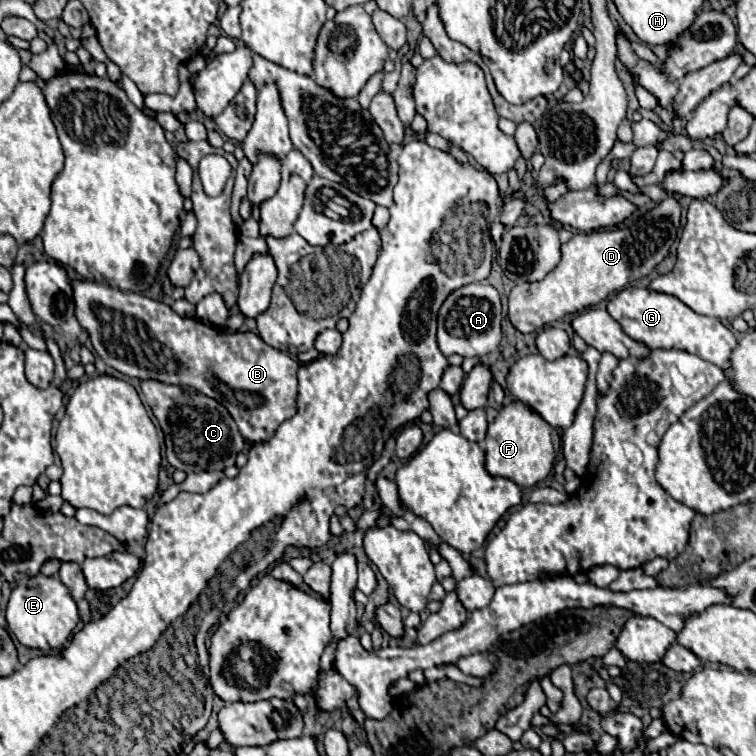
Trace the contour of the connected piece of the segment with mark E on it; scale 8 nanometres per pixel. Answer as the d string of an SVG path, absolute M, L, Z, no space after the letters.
M37 574L33 578L21 580L9 598L7 604L7 624L15 638L27 646L27 648L37 648L43 652L49 652L53 648L59 648L65 644L65 640L71 636L73 628L79 622L77 606L69 594L69 590L61 584L57 576L43 576Z

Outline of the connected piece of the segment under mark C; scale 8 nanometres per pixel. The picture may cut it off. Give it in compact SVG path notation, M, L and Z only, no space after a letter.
M143 380L141 390L165 434L165 454L173 468L191 474L233 466L235 456L245 448L245 438L227 408L193 388L161 384L159 380Z

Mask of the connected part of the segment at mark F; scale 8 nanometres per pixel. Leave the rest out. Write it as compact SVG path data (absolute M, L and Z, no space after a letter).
M511 402L503 406L497 418L489 424L485 438L485 468L491 476L509 478L521 488L533 488L537 482L545 480L553 470L557 450L551 440L553 428L531 408L521 402Z

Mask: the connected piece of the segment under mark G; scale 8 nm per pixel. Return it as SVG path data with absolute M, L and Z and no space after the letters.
M625 288L609 300L607 312L623 326L623 332L629 338L645 344L651 350L687 350L729 372L729 354L737 344L735 334L723 326L721 320L693 312L675 296L651 292L649 288Z

